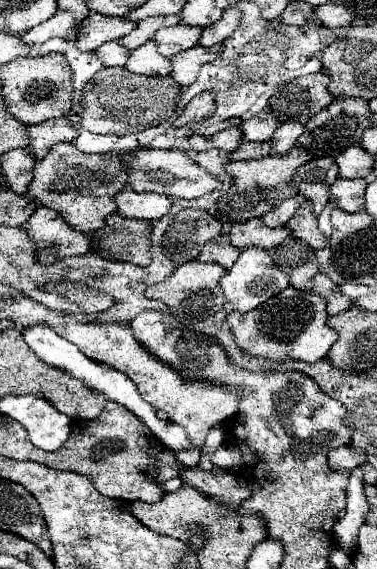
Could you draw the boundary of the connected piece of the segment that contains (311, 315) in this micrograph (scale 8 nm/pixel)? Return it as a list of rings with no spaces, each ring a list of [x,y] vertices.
[[[294,287],[284,289],[282,293],[270,297],[264,305],[248,313],[232,311],[226,321],[234,337],[238,339],[238,345],[246,353],[272,361],[302,359],[306,363],[316,363],[326,357],[326,353],[338,339],[338,333],[332,331],[332,327],[328,325],[324,297]]]

